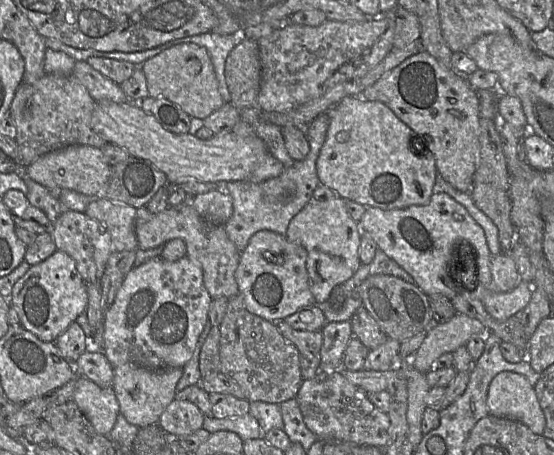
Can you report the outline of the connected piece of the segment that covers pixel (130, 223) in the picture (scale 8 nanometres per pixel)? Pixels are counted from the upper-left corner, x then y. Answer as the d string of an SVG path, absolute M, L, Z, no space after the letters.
M105 198L90 202L84 212L109 232L113 252L135 251L139 248L135 233L137 209Z

